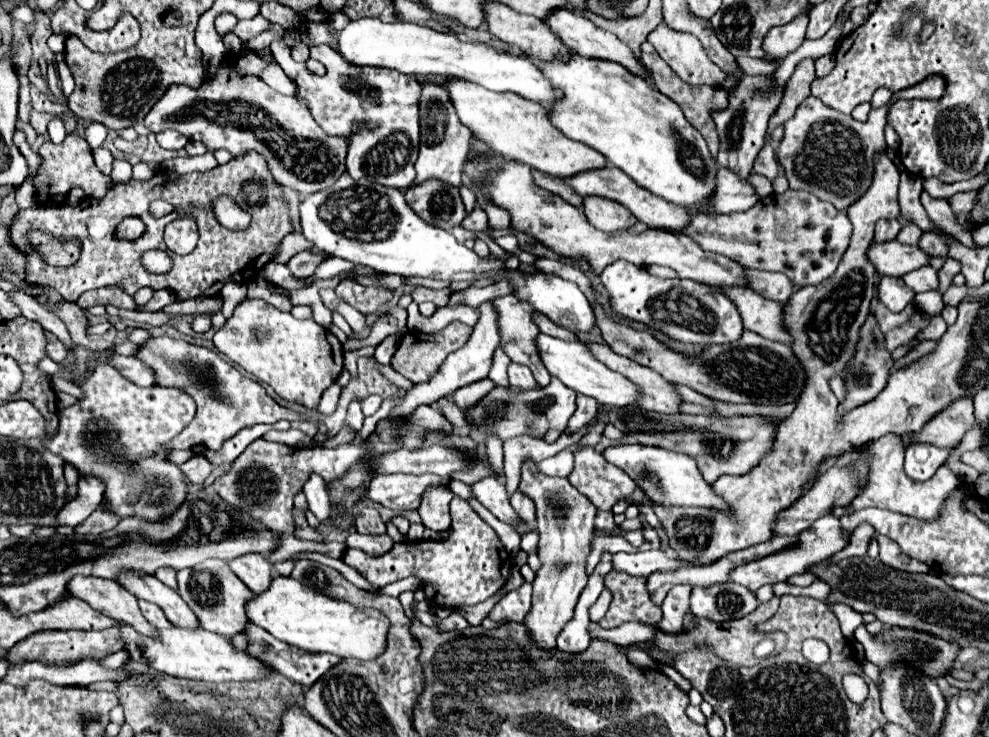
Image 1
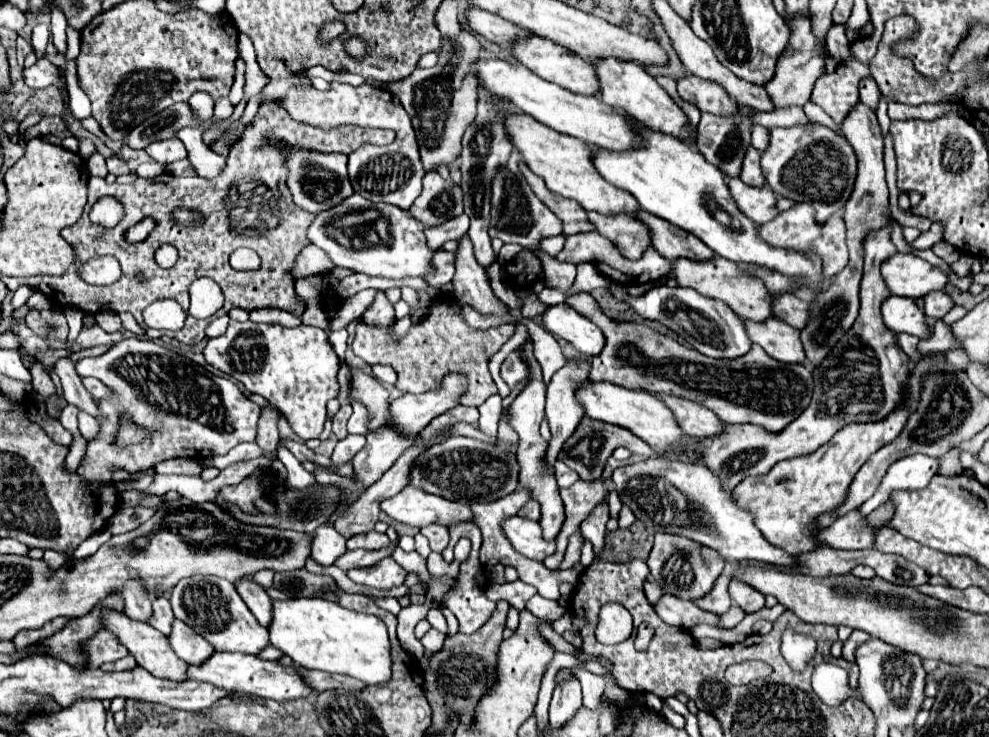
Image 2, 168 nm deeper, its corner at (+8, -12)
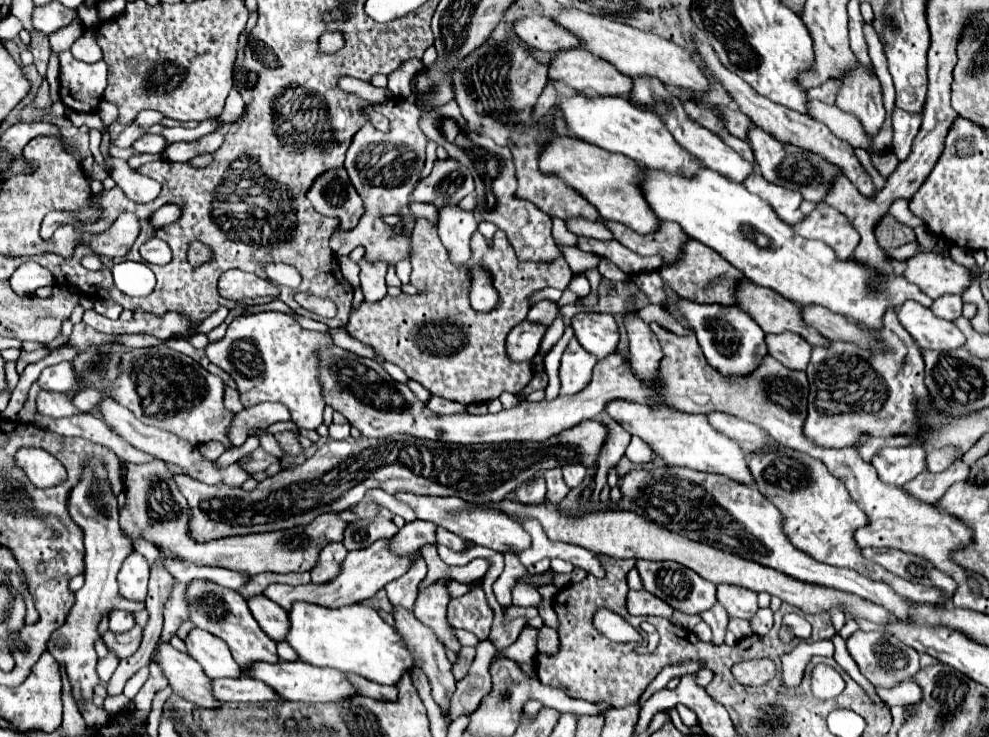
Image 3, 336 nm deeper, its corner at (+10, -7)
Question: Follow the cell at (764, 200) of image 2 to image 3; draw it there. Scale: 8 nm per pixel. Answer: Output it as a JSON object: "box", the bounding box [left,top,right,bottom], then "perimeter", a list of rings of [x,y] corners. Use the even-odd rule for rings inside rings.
{"box":[743,173,805,225],"perimeter":[[[753,173],[751,177],[745,179],[743,187],[755,195],[759,195],[761,199],[769,201],[771,207],[775,209],[775,213],[789,225],[797,225],[801,223],[801,219],[805,219],[805,213],[801,213],[799,205],[803,201],[801,195],[797,195],[797,191],[789,191],[785,187],[777,187],[769,181],[763,179],[761,173]]]}

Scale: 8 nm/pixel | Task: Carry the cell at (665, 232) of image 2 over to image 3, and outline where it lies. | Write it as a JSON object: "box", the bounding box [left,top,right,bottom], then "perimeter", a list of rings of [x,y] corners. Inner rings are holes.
{"box":[659,239,745,305],"perimeter":[[[689,239],[683,245],[683,255],[675,265],[665,265],[659,269],[661,279],[683,299],[689,299],[693,303],[719,303],[719,305],[737,305],[735,291],[741,281],[745,281],[745,275],[737,271],[731,263],[725,263],[717,251],[705,247],[703,243],[697,243],[695,239]]]}

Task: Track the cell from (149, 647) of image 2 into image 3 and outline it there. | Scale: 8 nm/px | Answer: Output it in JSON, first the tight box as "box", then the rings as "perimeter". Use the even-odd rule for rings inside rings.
{"box":[157,643,219,709],"perimeter":[[[163,643],[157,647],[157,663],[163,669],[165,677],[169,679],[169,685],[173,687],[173,693],[195,703],[197,707],[205,709],[219,709],[219,699],[213,699],[213,691],[209,687],[211,679],[203,673],[201,665],[195,663],[185,653],[179,653],[169,643]]]}

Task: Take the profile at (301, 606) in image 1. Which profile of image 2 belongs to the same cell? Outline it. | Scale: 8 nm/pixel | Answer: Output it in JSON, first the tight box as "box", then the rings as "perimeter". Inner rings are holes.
{"box":[269,598,391,684],"perimeter":[[[323,598],[275,600],[269,644],[303,668],[353,676],[363,684],[383,684],[391,678],[389,638],[383,620],[371,614],[345,610]]]}

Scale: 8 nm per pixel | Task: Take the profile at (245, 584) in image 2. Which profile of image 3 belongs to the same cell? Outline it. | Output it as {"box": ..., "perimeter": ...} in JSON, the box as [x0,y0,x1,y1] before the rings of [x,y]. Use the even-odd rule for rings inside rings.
{"box":[249,595,289,643],"perimeter":[[[263,595],[251,597],[249,599],[249,609],[255,617],[255,621],[259,623],[259,627],[277,643],[285,641],[285,635],[289,633],[289,615],[287,611],[283,611],[281,607],[277,607],[277,603],[269,601]]]}

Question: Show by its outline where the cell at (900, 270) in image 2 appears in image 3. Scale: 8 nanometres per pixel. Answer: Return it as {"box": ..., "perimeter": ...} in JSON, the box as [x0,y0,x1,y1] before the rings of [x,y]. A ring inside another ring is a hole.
{"box":[905,251,971,299],"perimeter":[[[941,251],[917,253],[907,259],[905,277],[915,283],[921,291],[925,291],[931,299],[953,293],[961,295],[971,285],[971,271],[959,263],[955,263],[949,255]]]}

